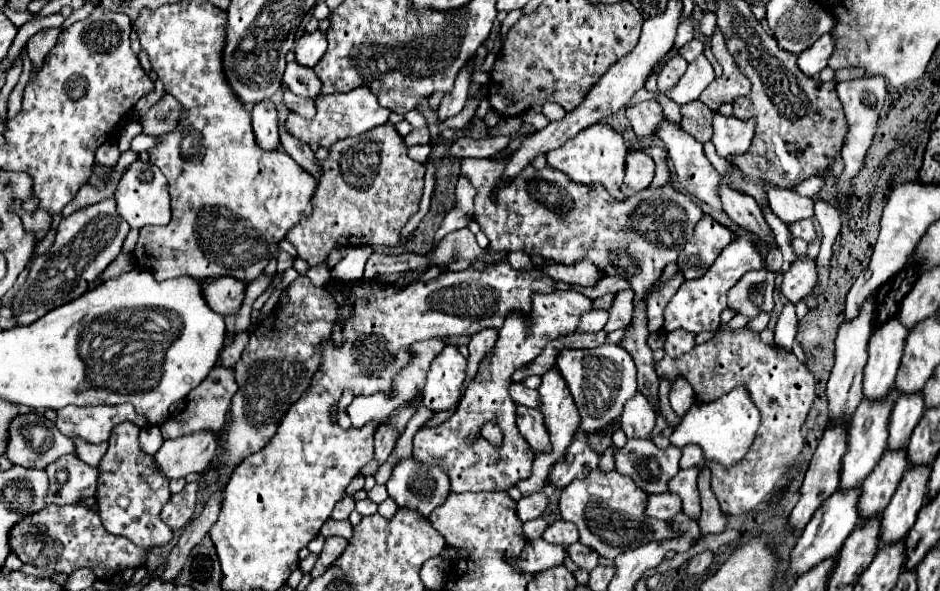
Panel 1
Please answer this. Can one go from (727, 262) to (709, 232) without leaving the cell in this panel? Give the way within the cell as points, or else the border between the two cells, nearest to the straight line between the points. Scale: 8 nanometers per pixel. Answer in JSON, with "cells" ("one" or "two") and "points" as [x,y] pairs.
{"cells":"two","points":[[686,279],[694,280],[704,276],[707,270],[715,263],[719,254],[736,238]]}

